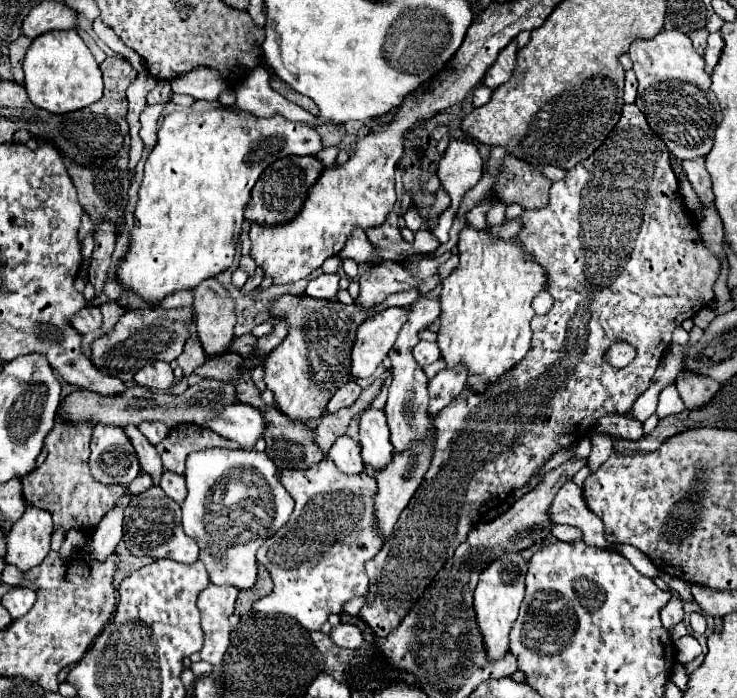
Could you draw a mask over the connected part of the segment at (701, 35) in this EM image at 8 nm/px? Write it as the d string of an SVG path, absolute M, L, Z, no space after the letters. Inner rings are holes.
M698 29L698 31L692 31L690 33L690 39L694 43L694 49L702 55L704 49L706 49L706 37L708 37L708 31L706 29Z

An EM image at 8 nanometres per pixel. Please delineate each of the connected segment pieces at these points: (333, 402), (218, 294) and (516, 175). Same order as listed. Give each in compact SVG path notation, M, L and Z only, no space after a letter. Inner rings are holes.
M350 379L350 381L348 381L344 387L340 387L340 389L336 391L336 395L330 399L326 411L336 413L336 411L342 409L342 407L352 407L352 405L356 403L356 399L358 399L360 393L362 393L362 387L360 387L354 379Z
M216 279L202 281L194 293L194 317L200 343L206 355L218 355L228 351L234 339L234 301L230 301L226 289Z
M506 157L504 171L496 181L494 189L500 201L520 203L526 209L540 209L546 207L546 203L550 201L548 195L550 185L552 185L550 179L546 179L538 171L532 171L532 167L526 165L524 161Z

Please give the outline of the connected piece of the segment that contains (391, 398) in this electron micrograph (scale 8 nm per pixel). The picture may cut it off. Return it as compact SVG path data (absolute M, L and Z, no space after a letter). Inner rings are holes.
M418 299L414 305L410 305L410 317L406 325L402 327L392 351L390 351L390 361L392 361L392 383L388 389L388 401L384 407L384 413L388 417L390 433L392 433L392 445L396 451L406 451L410 441L422 439L426 431L430 429L430 415L428 415L428 377L424 375L422 367L412 357L414 345L420 341L420 331L428 329L432 321L436 321L440 315L440 301L434 299Z

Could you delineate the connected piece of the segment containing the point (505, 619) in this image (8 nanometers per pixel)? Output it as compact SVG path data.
M506 553L480 573L480 581L474 589L474 611L482 641L486 645L486 659L490 659L490 663L496 663L510 651L510 629L518 617L520 603L524 599L526 571L528 563L522 559L520 553Z

